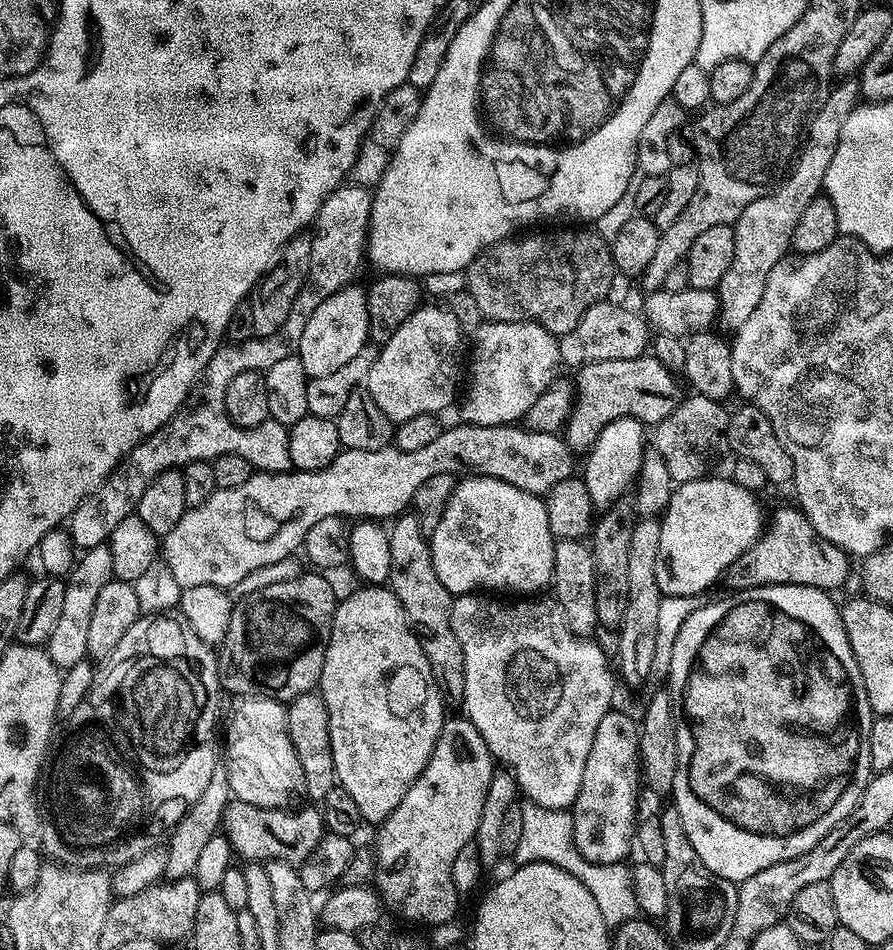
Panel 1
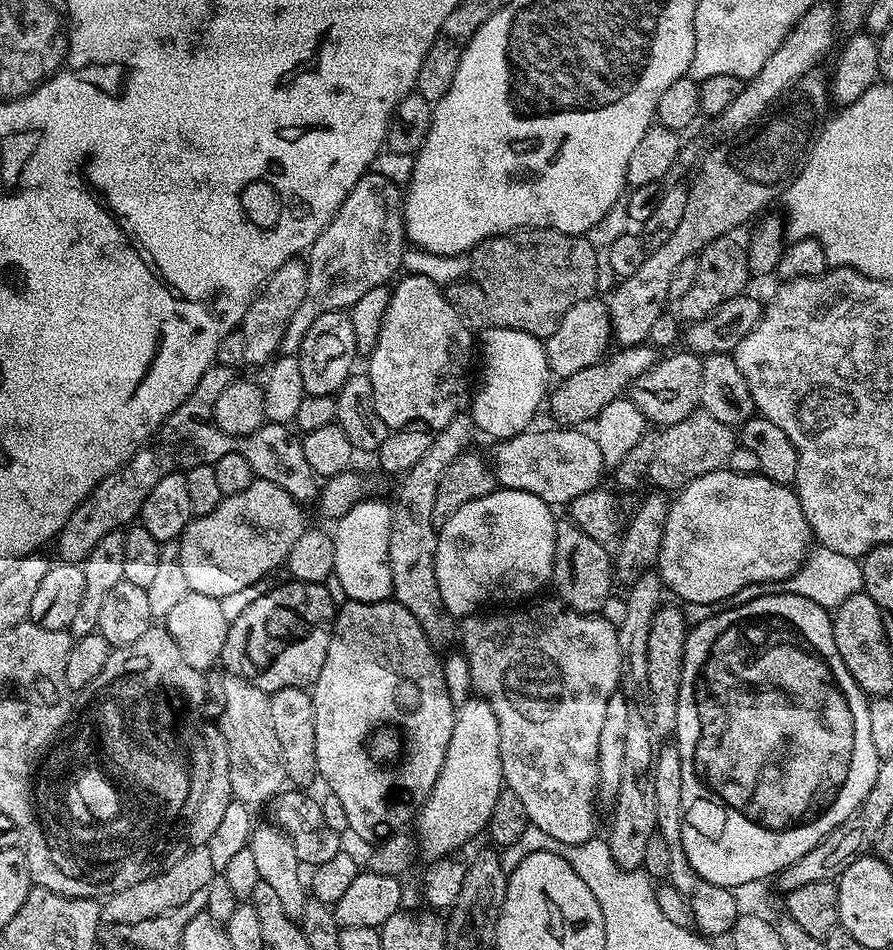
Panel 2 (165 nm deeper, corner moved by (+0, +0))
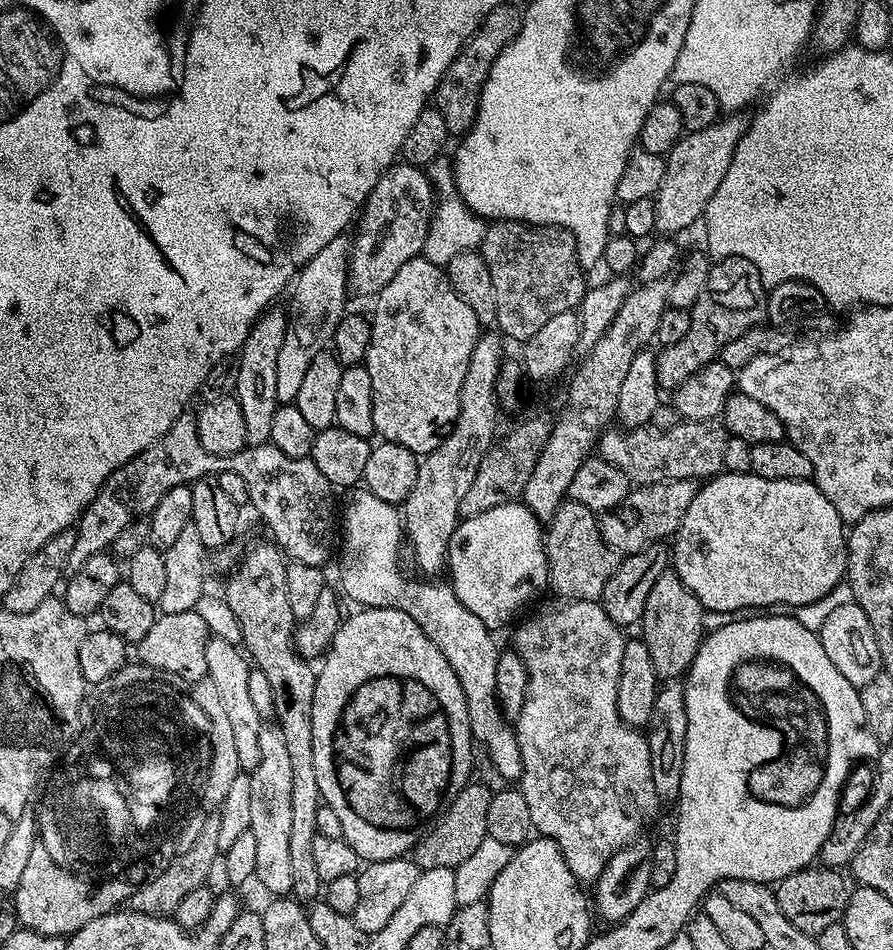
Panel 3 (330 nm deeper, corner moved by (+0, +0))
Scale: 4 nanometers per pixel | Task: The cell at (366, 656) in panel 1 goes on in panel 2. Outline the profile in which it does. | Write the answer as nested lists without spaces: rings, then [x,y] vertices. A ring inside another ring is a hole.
[[[389,598],[378,602],[358,602],[345,599],[336,610],[336,621],[332,627],[330,650],[326,650],[326,662],[322,662],[322,671],[316,681],[310,686],[312,701],[314,702],[314,754],[316,755],[316,770],[319,779],[328,783],[327,791],[342,802],[346,810],[348,832],[356,835],[360,840],[379,842],[386,836],[393,836],[396,832],[407,829],[413,823],[418,811],[417,806],[423,804],[424,797],[430,794],[438,774],[442,770],[442,762],[446,762],[446,746],[450,746],[450,734],[454,734],[457,705],[450,698],[446,690],[446,678],[441,657],[436,657],[437,649],[432,641],[426,638],[422,626],[406,610],[406,606],[396,603]]]

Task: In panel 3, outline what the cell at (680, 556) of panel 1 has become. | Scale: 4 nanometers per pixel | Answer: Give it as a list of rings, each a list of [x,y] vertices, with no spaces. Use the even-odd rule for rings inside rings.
[[[721,472],[701,483],[694,494],[694,502],[686,506],[686,514],[678,526],[674,539],[670,544],[670,564],[682,578],[682,582],[692,591],[694,598],[705,610],[734,611],[744,607],[762,608],[772,604],[789,604],[792,608],[806,603],[818,602],[824,595],[830,593],[845,579],[848,570],[848,537],[844,519],[830,506],[830,498],[818,490],[812,480],[771,480],[754,476],[751,472]]]

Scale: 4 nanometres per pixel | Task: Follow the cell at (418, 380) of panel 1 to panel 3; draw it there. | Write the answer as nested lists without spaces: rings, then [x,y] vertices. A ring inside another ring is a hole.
[[[415,256],[374,297],[376,309],[370,312],[372,337],[368,347],[366,367],[370,374],[370,386],[374,386],[375,435],[406,446],[406,450],[423,458],[444,441],[444,433],[458,418],[458,406],[462,394],[462,381],[466,378],[466,366],[470,366],[470,354],[474,354],[476,339],[481,326],[474,318],[474,310],[462,302],[462,298],[448,281],[448,273],[441,265]]]

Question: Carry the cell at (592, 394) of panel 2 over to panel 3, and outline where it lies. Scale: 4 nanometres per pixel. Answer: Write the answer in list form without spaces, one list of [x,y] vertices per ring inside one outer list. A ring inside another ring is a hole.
[[[731,256],[713,263],[706,287],[698,294],[698,302],[690,309],[690,331],[674,346],[663,346],[656,358],[656,382],[661,389],[675,390],[690,374],[698,374],[702,366],[719,357],[726,342],[734,342],[746,330],[763,325],[768,311],[766,285],[758,274],[754,262]]]

